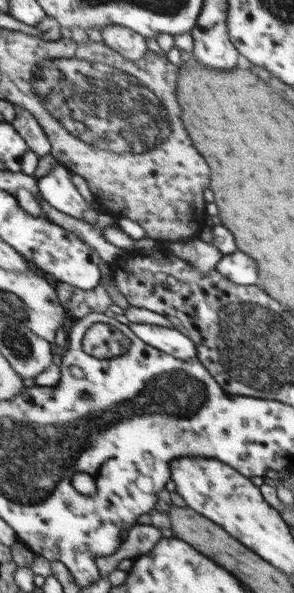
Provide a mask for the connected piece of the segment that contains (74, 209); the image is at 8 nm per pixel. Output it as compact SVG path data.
M55 163L49 173L37 179L43 199L61 213L82 219L83 212L90 209L83 196L72 183L71 173L62 163Z

